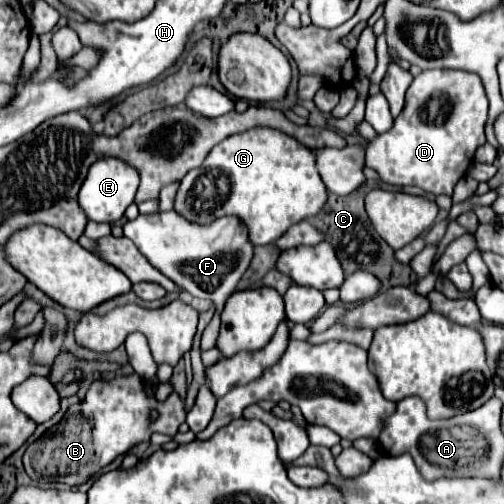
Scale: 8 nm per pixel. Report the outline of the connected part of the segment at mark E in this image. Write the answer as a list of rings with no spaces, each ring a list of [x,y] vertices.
[[[98,160],[98,164],[92,164],[80,188],[78,204],[88,220],[114,224],[124,216],[126,208],[134,202],[136,190],[138,190],[138,172],[134,172],[134,168],[128,168],[126,164],[122,164],[122,160]]]

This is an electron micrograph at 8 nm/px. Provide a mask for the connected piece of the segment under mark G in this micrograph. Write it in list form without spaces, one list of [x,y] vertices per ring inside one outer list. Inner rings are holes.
[[[254,128],[254,132],[242,132],[226,138],[222,144],[214,146],[210,158],[196,170],[190,170],[176,192],[174,210],[198,224],[212,224],[222,216],[236,216],[248,228],[248,240],[252,246],[266,246],[278,240],[290,226],[298,224],[304,218],[310,218],[322,210],[328,192],[318,176],[314,154],[310,148],[302,148],[296,140],[290,140],[284,132],[274,132],[272,128]]]

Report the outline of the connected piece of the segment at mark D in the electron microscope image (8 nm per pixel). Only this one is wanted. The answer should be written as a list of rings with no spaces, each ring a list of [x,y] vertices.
[[[424,70],[420,76],[416,76],[406,92],[406,106],[404,110],[400,112],[400,116],[394,120],[394,126],[380,134],[376,140],[370,142],[370,148],[366,150],[366,166],[374,168],[378,174],[380,174],[380,180],[386,182],[386,184],[394,184],[394,186],[418,186],[426,192],[432,192],[436,196],[444,194],[444,196],[452,196],[452,190],[456,186],[456,182],[466,174],[466,168],[470,166],[472,158],[474,158],[474,152],[478,146],[482,146],[486,142],[486,134],[484,134],[484,128],[486,128],[486,120],[488,120],[488,96],[486,96],[486,90],[484,90],[484,84],[480,80],[478,74],[474,72],[464,72],[464,70]]]

